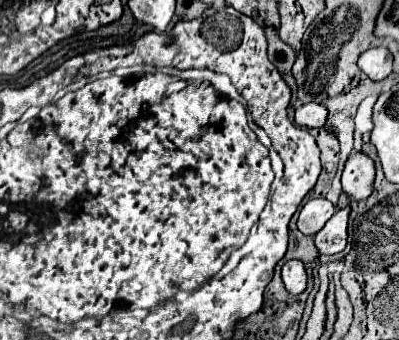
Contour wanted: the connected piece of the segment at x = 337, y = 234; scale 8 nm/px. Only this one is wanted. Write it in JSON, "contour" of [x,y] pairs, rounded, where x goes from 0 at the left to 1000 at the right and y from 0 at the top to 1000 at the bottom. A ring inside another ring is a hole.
{"contour":[[[877,609],[842,621],[832,644],[787,691],[787,721],[802,750],[837,750],[867,726],[872,626],[877,626]]]}

